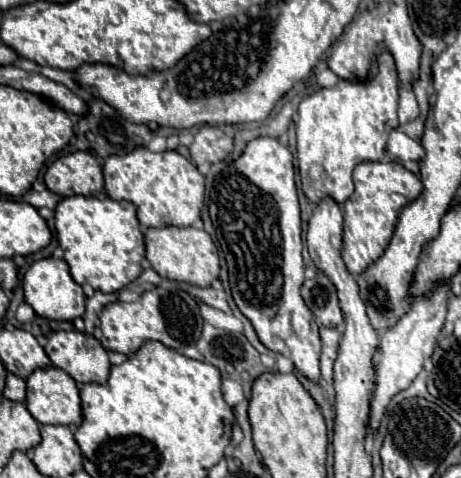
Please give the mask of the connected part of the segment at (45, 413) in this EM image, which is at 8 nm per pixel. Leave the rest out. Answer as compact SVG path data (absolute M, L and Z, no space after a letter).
M58 367L38 369L28 379L26 391L26 407L32 417L42 425L80 425L82 423L82 405L80 405L80 391L76 381Z

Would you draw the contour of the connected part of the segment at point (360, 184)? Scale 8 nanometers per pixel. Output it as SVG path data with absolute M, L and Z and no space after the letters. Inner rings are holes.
M368 161L360 163L354 169L354 185L356 191L344 203L344 263L352 275L360 275L366 271L370 263L374 263L384 249L388 247L398 215L418 191L422 191L422 181L412 171L404 169L400 163L384 163L384 161Z

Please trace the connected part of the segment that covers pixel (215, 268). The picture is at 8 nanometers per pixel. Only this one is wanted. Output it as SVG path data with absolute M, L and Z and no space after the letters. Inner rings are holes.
M160 227L148 229L144 233L146 239L146 259L152 263L154 271L160 277L184 281L198 287L210 287L214 279L220 275L220 257L212 237L196 227Z

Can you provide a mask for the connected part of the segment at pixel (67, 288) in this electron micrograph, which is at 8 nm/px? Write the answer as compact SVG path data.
M40 259L30 265L30 269L24 275L24 297L26 303L44 319L52 321L74 321L76 317L84 315L86 295L82 287L70 277L68 263L62 259Z

